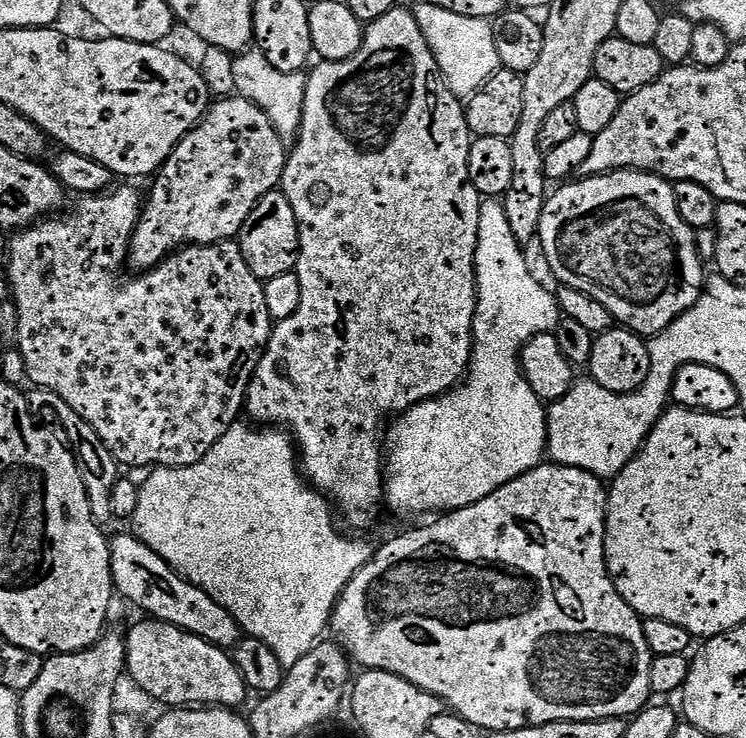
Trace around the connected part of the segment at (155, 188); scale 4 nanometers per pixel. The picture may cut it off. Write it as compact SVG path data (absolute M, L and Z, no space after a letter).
M239 94L231 95L209 107L203 121L185 134L172 156L155 173L151 181L152 193L149 196L147 193L140 221L128 246L127 263L140 268L136 270L157 268L173 252L194 244L221 244L223 240L236 240L257 202L268 192L280 188L286 159L285 141L281 140L270 118L262 114L257 104Z

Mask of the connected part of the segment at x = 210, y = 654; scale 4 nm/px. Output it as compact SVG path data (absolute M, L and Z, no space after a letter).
M140 618L132 629L127 629L124 645L126 646L126 672L132 680L152 700L168 704L169 709L178 708L231 708L239 709L240 703L250 696L248 683L242 678L235 659L225 649L214 646L178 626L170 626L161 620Z

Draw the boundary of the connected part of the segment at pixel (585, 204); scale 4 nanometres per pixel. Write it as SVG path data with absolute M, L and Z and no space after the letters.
M603 172L600 176L586 176L573 179L571 182L564 182L560 188L551 193L545 199L542 218L540 219L540 231L538 233L538 245L544 251L544 260L548 263L548 268L561 281L563 287L573 288L582 294L590 294L594 302L602 302L606 310L610 310L613 321L619 322L630 332L635 332L637 336L651 338L658 335L666 326L670 326L686 310L698 302L698 298L704 293L706 283L705 261L701 260L696 249L696 232L682 222L682 214L678 214L678 206L674 206L674 190L672 184L662 176L657 176L655 172Z

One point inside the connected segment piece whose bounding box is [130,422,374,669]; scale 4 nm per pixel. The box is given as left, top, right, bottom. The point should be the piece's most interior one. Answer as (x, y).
(243, 523)

